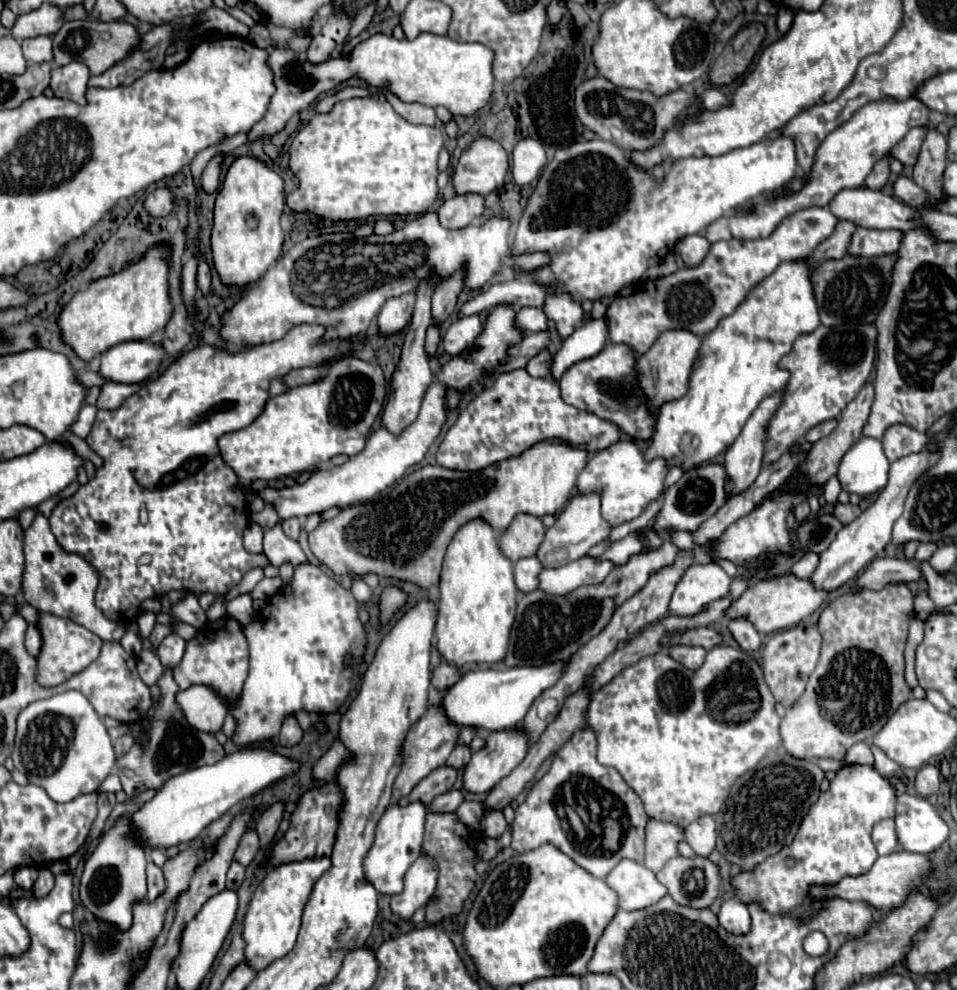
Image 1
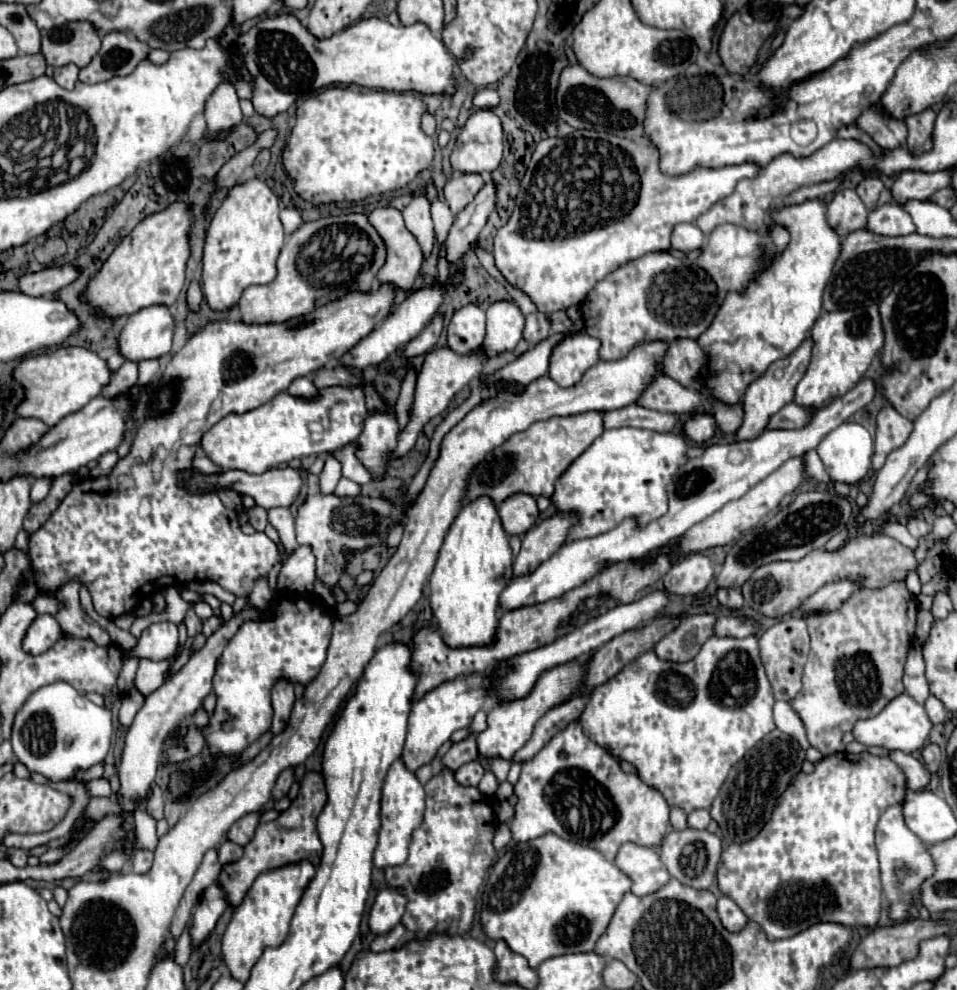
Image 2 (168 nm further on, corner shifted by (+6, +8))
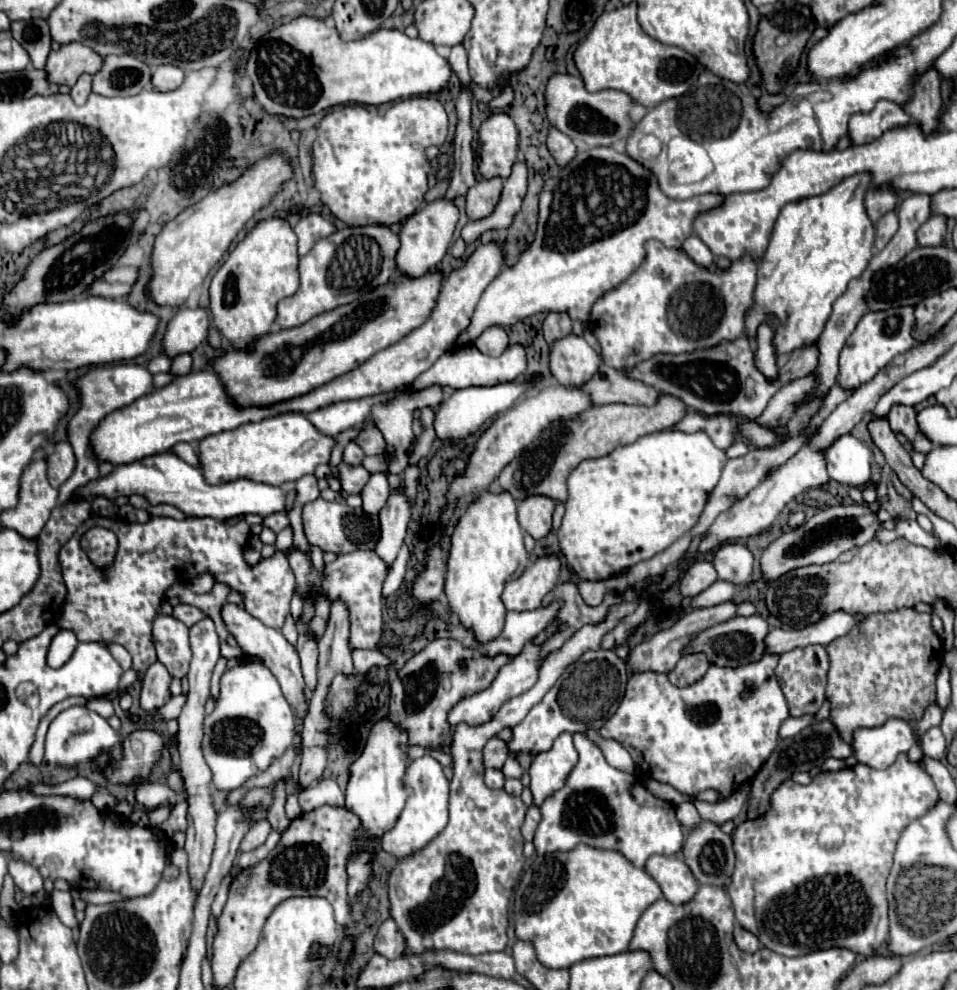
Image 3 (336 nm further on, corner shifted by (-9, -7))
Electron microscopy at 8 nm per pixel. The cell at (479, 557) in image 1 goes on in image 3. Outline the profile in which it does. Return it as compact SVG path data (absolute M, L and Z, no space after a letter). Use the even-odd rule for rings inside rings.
M482 491L458 517L454 533L452 533L452 545L450 545L450 555L448 555L448 565L446 565L446 595L452 613L456 613L462 621L464 627L472 629L478 637L478 641L486 643L494 637L500 635L502 625L504 625L504 615L506 609L500 601L500 595L504 591L506 581L518 571L520 563L528 559L528 553L524 549L522 541L522 527L516 519L516 499L508 495L508 491Z

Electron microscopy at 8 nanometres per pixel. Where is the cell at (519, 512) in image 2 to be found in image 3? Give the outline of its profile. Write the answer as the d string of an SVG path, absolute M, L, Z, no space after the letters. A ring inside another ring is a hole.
M530 495L518 503L518 521L536 541L544 539L552 529L554 501L546 495Z

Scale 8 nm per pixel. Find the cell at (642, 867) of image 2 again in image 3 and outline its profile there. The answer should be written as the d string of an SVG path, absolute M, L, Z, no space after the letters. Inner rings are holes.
M652 855L646 863L646 871L660 883L664 899L674 905L688 903L688 899L692 899L692 895L698 891L698 883L690 867L676 855Z

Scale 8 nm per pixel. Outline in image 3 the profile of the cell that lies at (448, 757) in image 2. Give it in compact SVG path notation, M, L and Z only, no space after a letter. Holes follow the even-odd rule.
M492 737L484 747L484 765L500 769L504 765L506 757L508 757L508 745L502 739Z

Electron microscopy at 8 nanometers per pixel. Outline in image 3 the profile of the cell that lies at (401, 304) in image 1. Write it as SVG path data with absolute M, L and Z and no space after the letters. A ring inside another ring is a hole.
M446 197L434 199L422 211L408 217L404 221L402 231L400 231L400 243L402 245L400 245L398 255L396 255L398 267L410 277L420 277L426 271L434 269L442 261L448 245L452 243L452 233L454 233L456 223L458 223L458 207L454 205L454 201L450 201Z

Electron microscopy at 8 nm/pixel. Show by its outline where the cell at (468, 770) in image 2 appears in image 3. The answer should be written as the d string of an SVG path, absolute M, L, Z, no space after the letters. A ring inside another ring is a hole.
M486 769L486 785L492 789L502 789L504 787L504 773L502 769Z

